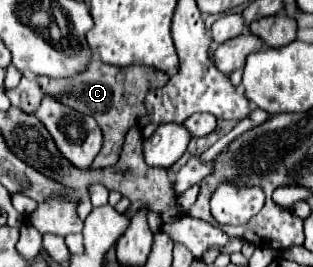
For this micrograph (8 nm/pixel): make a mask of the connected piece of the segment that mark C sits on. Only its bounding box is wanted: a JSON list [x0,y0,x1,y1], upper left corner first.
[37,58,169,170]

